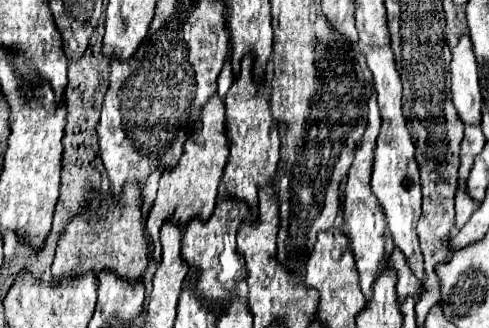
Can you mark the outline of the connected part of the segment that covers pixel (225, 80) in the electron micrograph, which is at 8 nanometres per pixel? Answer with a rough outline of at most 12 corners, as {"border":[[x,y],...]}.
{"border":[[228,64],[220,72],[218,96],[224,98],[230,90],[232,74],[228,72]]}

